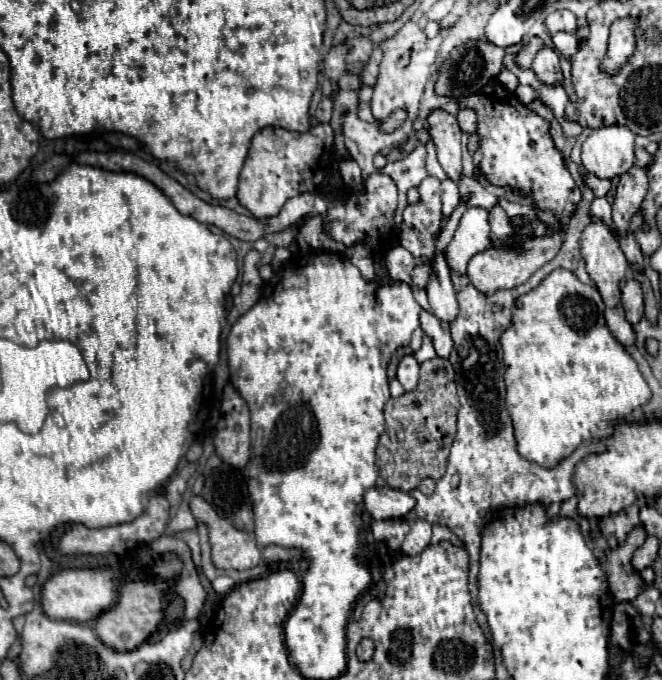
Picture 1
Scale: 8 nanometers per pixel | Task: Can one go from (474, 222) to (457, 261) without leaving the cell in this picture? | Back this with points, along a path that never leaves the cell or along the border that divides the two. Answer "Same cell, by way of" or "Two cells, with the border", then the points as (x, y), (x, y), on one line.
Same cell, by way of (464, 245)

